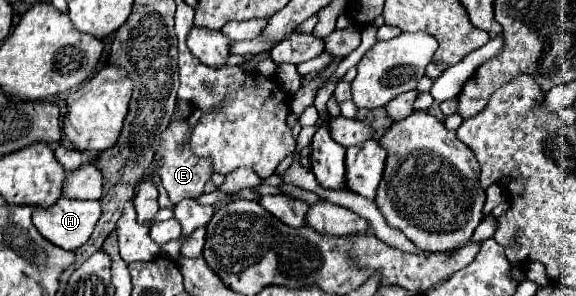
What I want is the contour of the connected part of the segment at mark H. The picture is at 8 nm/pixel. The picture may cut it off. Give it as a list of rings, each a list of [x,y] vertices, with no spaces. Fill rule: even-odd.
[[[62,196],[50,208],[34,208],[32,222],[36,230],[52,244],[64,250],[78,250],[82,244],[88,242],[100,216],[100,202],[70,200]]]

